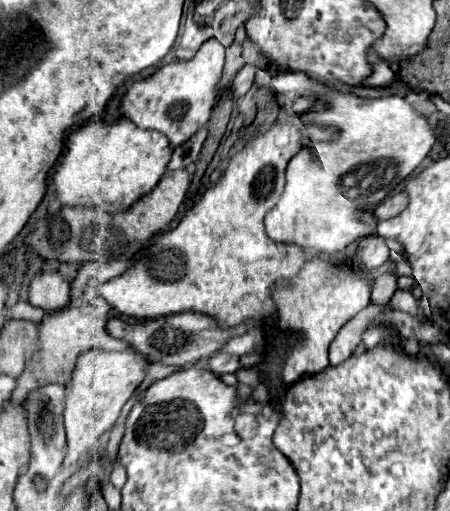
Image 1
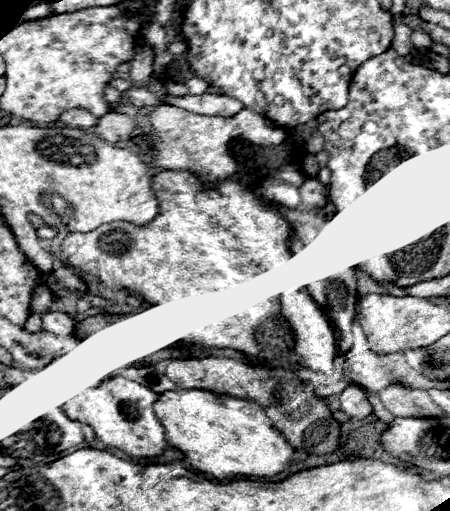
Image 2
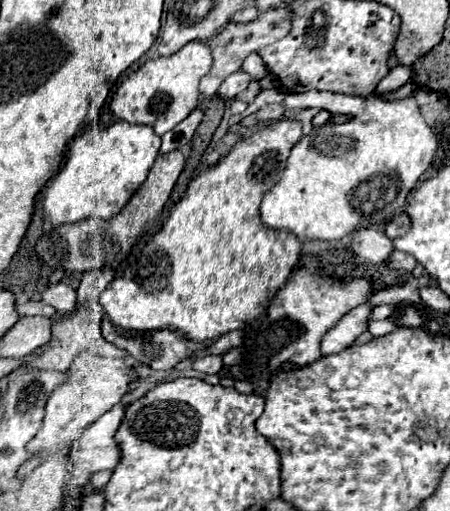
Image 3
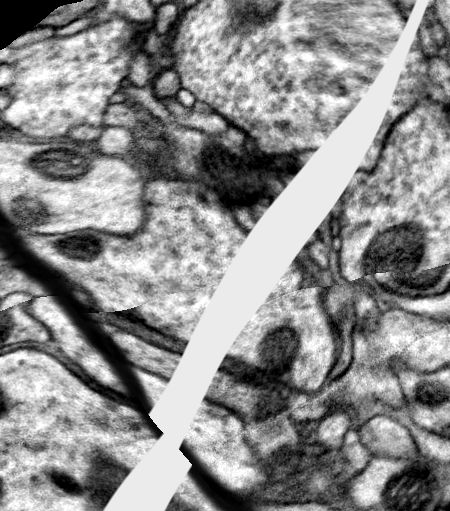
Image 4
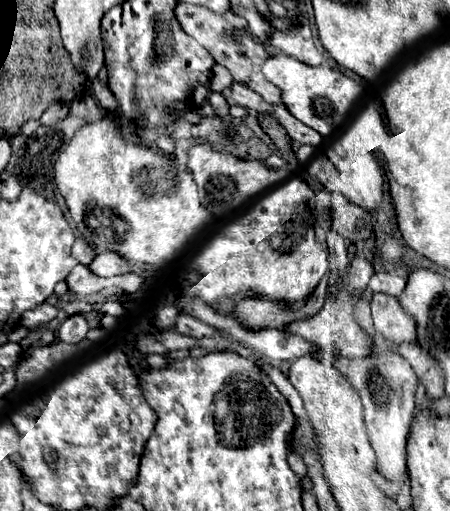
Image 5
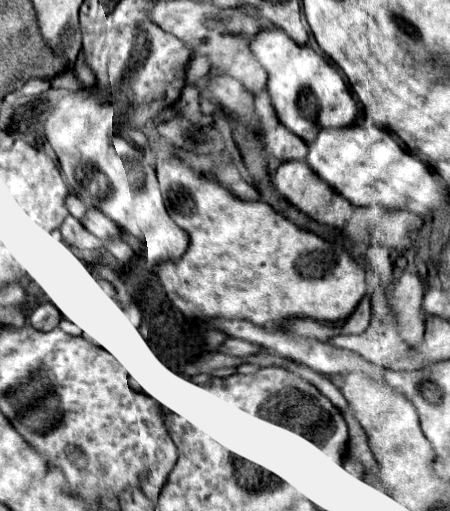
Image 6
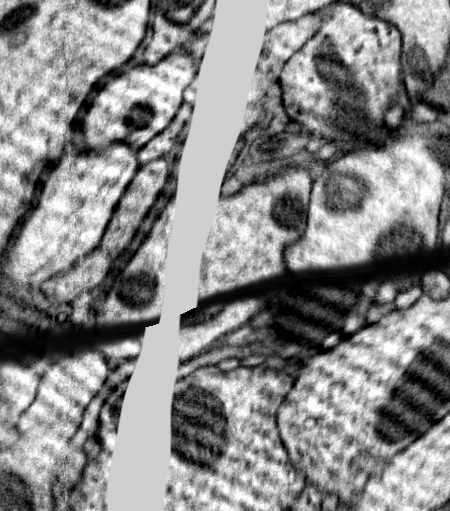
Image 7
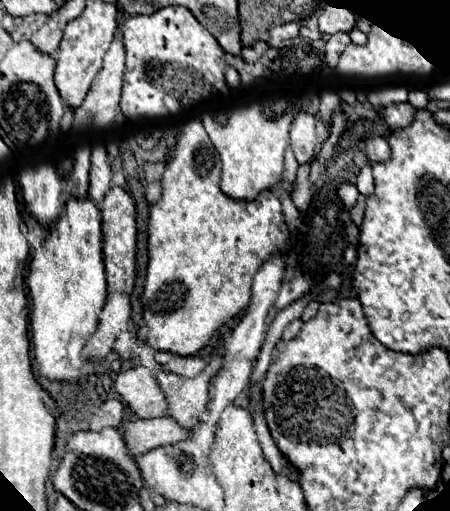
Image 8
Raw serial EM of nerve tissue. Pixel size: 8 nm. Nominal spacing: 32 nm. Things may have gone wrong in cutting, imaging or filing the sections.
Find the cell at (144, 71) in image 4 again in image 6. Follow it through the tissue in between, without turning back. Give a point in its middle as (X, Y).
(14, 295)

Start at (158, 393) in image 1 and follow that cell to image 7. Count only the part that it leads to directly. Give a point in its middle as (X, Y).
(221, 475)

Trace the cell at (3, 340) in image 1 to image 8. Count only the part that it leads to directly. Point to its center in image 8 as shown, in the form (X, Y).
(140, 435)

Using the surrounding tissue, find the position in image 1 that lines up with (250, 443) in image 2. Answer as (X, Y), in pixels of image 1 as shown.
(90, 182)

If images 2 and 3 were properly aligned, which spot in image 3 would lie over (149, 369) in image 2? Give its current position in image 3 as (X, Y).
(188, 138)

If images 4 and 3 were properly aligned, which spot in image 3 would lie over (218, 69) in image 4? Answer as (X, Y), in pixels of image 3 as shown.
(393, 369)

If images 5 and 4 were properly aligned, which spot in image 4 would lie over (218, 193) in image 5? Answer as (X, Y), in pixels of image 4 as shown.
(85, 244)

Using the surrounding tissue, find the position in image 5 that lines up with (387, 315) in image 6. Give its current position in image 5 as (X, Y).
(340, 295)

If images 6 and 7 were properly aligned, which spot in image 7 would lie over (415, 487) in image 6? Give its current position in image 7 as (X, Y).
(36, 459)

